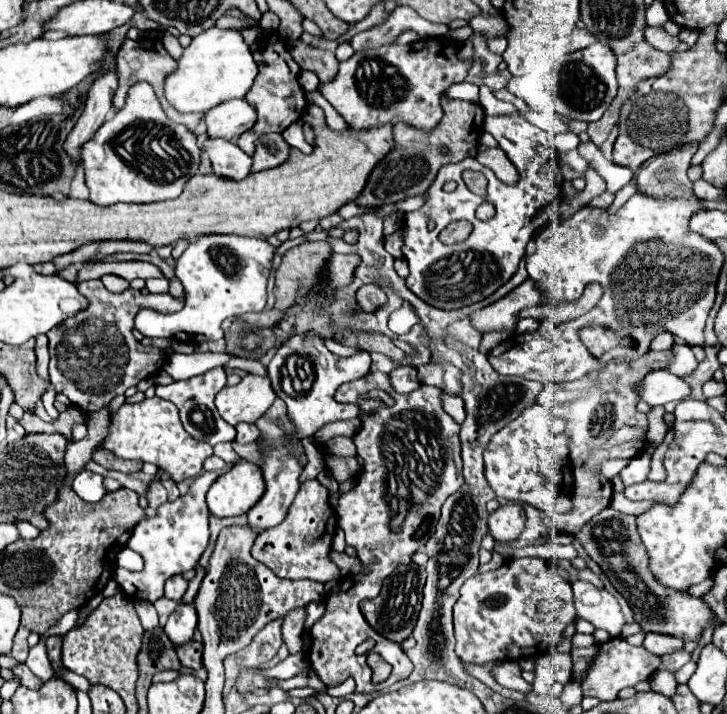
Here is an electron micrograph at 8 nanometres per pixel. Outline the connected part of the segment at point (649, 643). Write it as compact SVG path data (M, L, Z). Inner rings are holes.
M647 633L643 647L647 651L651 651L653 655L667 655L667 653L675 653L683 647L683 639L671 637L671 635L659 635L659 633Z

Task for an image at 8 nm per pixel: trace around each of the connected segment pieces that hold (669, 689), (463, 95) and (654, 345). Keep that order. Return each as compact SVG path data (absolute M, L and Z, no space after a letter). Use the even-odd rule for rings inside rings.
M655 671L651 675L649 683L651 683L651 691L663 693L665 697L669 697L671 693L675 693L675 687L677 687L677 681L675 681L673 673L669 673L669 671Z
M457 83L457 85L451 85L447 89L447 97L449 99L459 99L459 101L473 101L473 103L479 103L479 87L473 85L473 83Z
M659 333L653 341L651 341L651 349L653 351L663 351L663 349L671 349L675 343L675 337L671 333Z

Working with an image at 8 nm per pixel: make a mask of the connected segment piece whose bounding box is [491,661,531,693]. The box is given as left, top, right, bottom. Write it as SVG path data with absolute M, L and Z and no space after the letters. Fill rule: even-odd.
M499 663L491 669L491 675L495 677L495 681L503 687L509 687L509 689L517 689L517 691L525 691L529 693L531 691L531 685L521 677L521 667L519 663Z

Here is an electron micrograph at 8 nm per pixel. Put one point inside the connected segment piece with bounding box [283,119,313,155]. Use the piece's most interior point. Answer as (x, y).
(294, 136)

